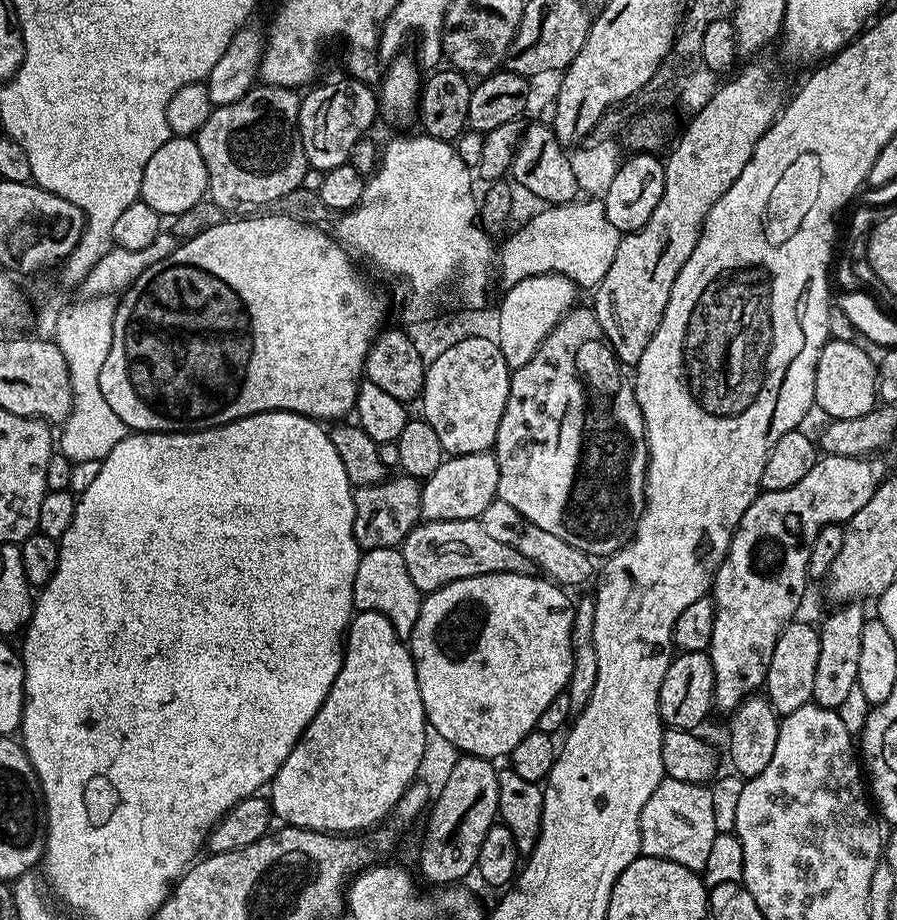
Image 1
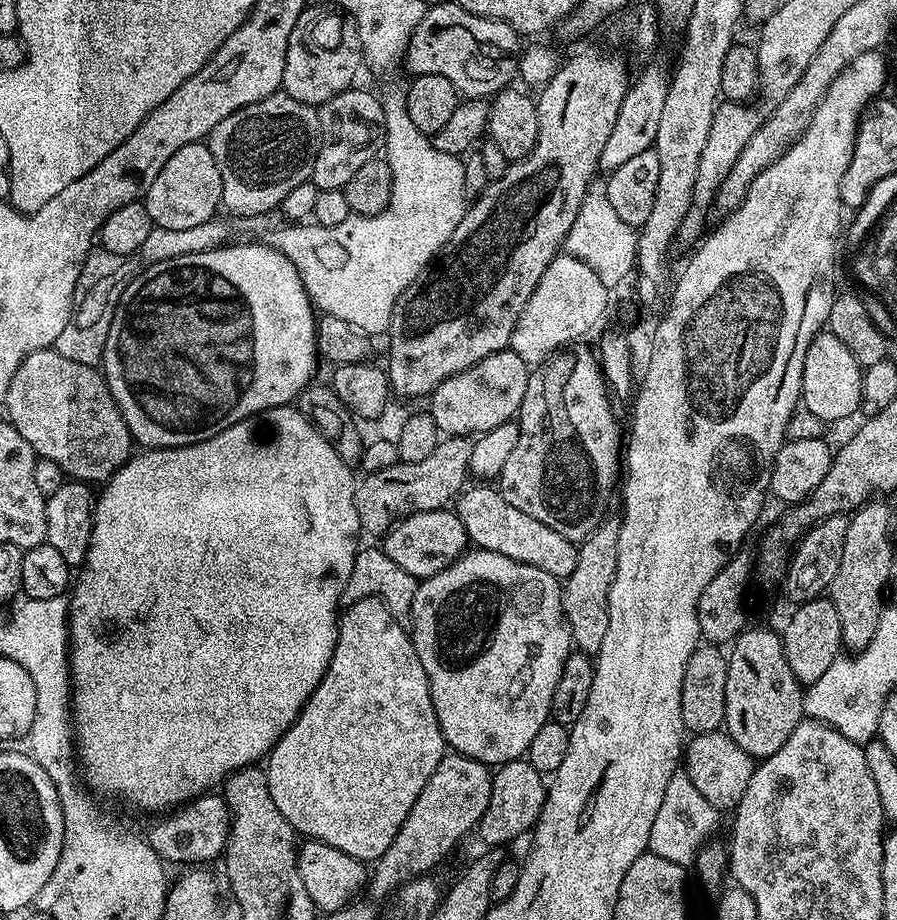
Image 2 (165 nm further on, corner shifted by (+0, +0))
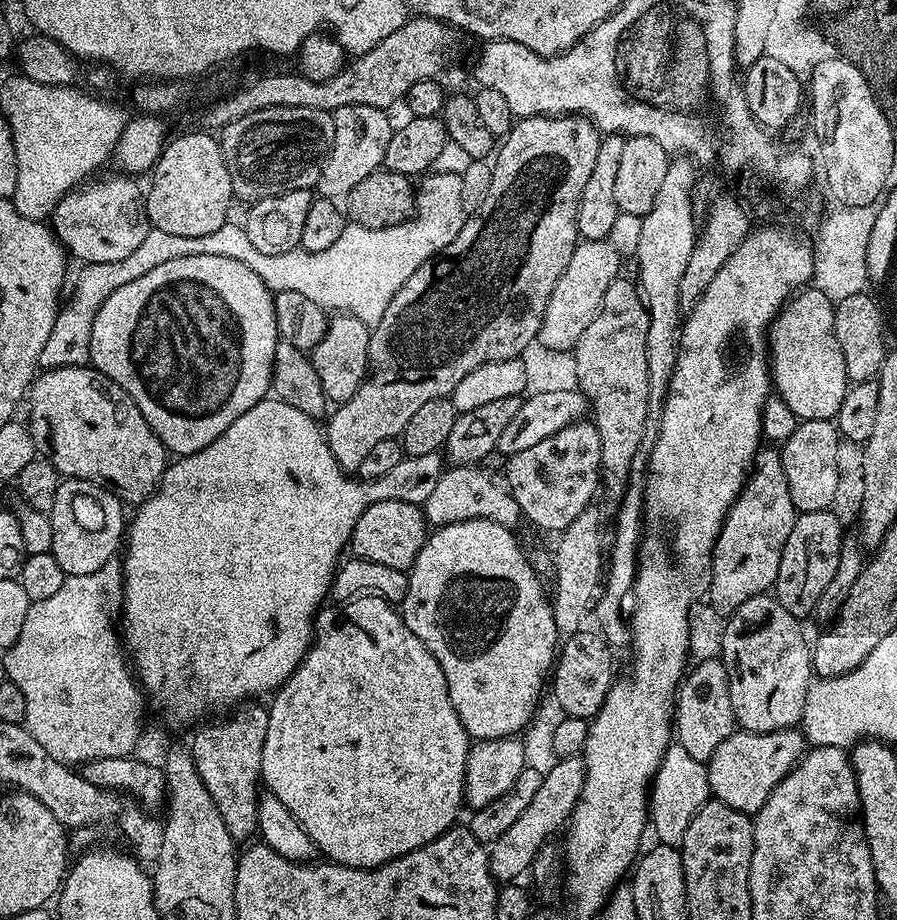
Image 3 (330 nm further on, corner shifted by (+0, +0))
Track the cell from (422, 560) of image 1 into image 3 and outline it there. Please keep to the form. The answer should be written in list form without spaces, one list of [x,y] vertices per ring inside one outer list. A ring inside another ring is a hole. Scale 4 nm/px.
[[[379,500],[370,505],[358,518],[352,531],[350,552],[357,560],[378,562],[399,572],[408,572],[418,558],[430,535],[430,525],[424,519],[421,505],[406,500]]]

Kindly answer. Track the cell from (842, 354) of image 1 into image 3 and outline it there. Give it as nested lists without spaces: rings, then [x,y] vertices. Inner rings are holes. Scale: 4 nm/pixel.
[[[813,286],[805,287],[796,293],[781,308],[772,322],[768,333],[768,354],[770,357],[770,384],[775,395],[781,396],[794,410],[797,421],[832,420],[846,398],[850,381],[846,374],[846,358],[842,358],[842,346],[838,346],[838,334],[834,334],[835,303],[826,294]]]

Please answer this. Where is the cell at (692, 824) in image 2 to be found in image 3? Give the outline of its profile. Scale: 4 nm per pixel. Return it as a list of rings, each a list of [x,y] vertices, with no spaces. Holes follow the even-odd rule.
[[[669,744],[662,762],[658,766],[650,785],[648,797],[648,814],[651,831],[656,831],[656,840],[662,844],[679,846],[686,834],[686,826],[702,810],[702,806],[710,797],[710,782],[705,761],[690,758],[690,753],[681,744]]]

